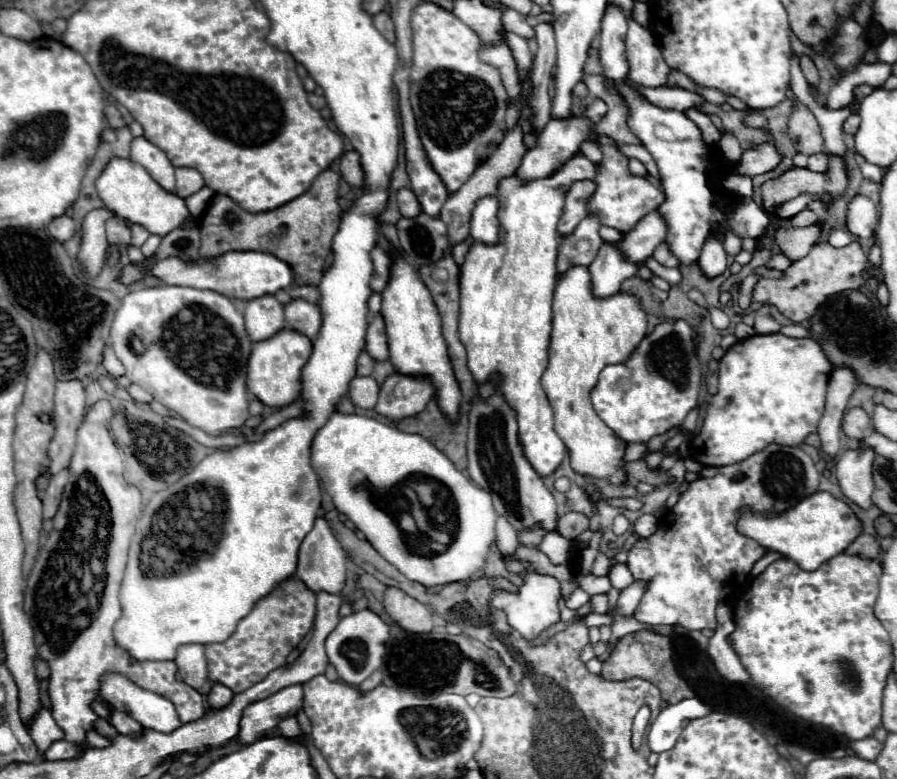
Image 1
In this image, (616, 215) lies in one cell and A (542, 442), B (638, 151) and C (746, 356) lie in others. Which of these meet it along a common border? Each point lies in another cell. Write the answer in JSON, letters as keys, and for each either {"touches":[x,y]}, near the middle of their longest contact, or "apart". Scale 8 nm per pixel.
{"A":{"touches":[596,172]},"B":{"touches":[622,152]},"C":"apart"}

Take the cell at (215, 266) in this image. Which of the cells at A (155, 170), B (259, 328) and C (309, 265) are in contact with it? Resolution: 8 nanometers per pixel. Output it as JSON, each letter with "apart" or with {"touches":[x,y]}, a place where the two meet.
{"A":"apart","B":{"touches":[258,296]},"C":{"touches":[258,251]}}

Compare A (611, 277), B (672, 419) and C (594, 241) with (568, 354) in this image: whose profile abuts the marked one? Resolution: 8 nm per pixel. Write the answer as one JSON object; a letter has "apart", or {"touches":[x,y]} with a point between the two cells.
{"A":{"touches":[591,288]},"B":{"touches":[597,384]},"C":{"touches":[570,268]}}

